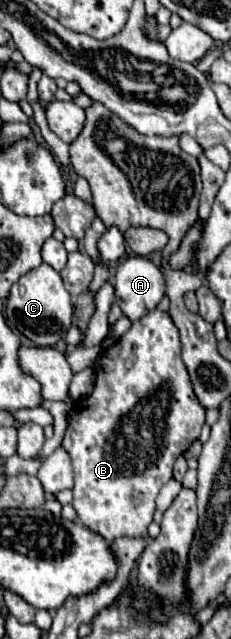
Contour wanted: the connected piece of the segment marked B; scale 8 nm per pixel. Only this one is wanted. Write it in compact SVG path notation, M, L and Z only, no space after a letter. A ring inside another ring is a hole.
M159 308L133 322L129 332L101 352L95 374L95 390L81 402L75 402L63 438L63 446L69 450L73 462L73 508L83 526L99 532L109 542L117 538L143 538L153 522L155 498L161 486L173 476L177 456L201 434L205 408L197 400L181 360L179 332L171 316Z

